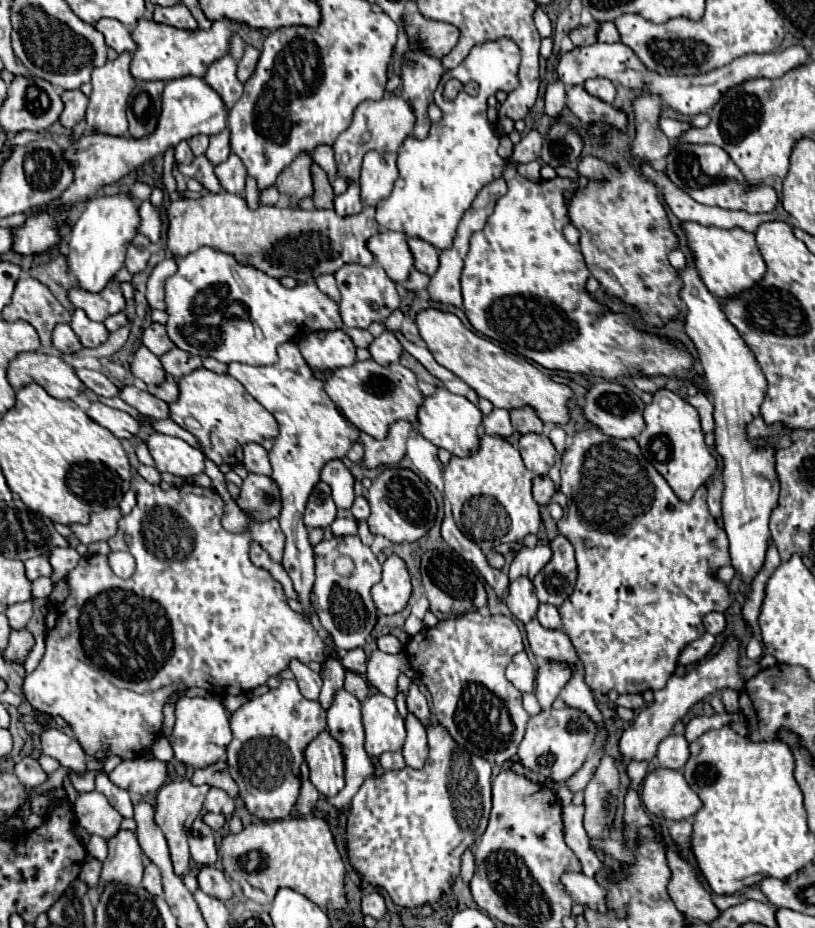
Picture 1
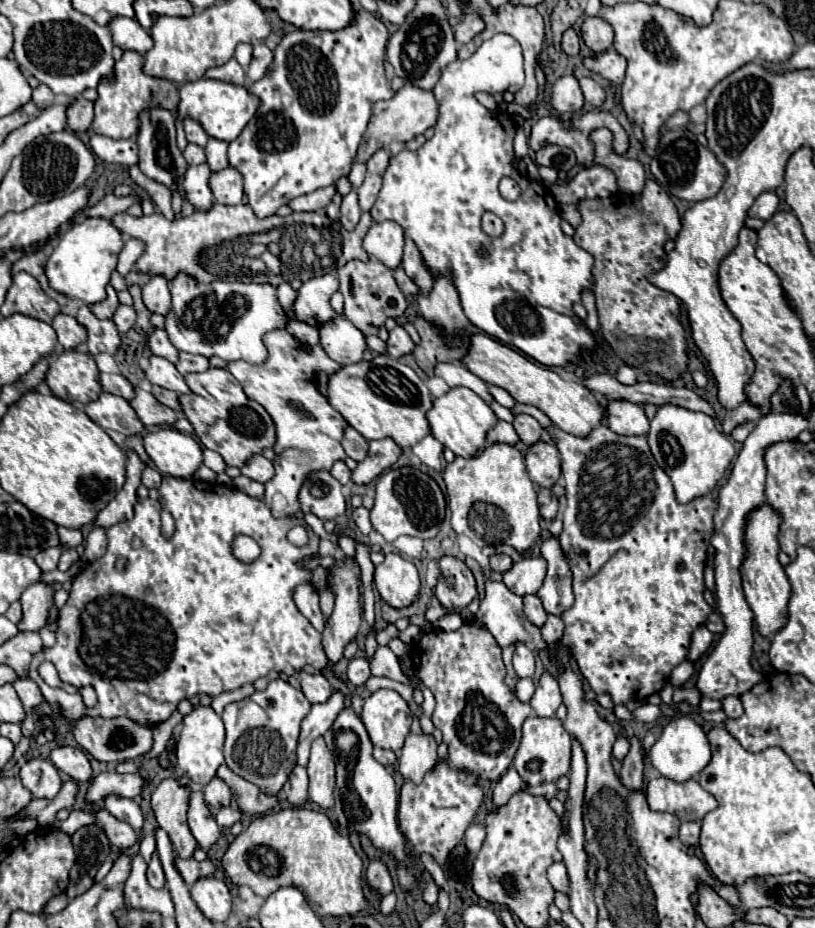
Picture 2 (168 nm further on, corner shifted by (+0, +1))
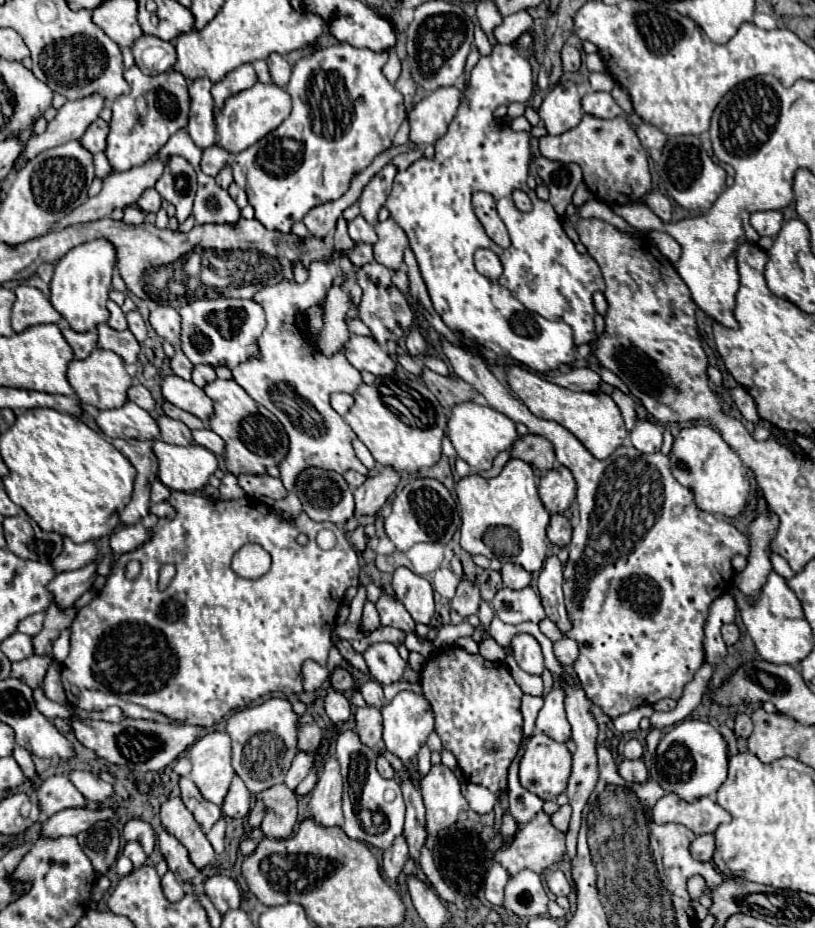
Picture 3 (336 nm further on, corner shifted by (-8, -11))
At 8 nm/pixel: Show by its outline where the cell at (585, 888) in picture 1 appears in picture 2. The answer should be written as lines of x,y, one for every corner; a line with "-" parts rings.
552,863
548,867
548,881
550,885
556,889
556,891
562,891
562,893
568,893
568,875
566,875
566,867
562,863

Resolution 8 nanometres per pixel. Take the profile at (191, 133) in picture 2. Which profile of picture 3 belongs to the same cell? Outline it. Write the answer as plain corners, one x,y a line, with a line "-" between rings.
196,79
190,83
190,125
188,133
198,149
208,149
216,141
214,127
214,101
210,95
212,83
208,79

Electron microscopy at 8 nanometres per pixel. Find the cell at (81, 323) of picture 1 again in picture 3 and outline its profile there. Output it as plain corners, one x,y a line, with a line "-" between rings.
106,323
98,325
98,347
106,349
106,351
114,351
116,355
120,355
124,359
124,363
134,363
140,351
138,341
134,339
134,335
126,329
126,331
116,331
112,327
108,327

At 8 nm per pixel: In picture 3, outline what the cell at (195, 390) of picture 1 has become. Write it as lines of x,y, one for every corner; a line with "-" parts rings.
216,379
204,387
204,393
214,401
214,413
208,419
208,425
218,433
224,443
224,461
226,469
232,475
260,475
270,465
278,465
288,453
288,435
282,423
266,409
260,407
246,391
234,381

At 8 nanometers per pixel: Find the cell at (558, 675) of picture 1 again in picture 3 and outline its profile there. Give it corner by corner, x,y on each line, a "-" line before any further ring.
554,685
554,689
544,697
544,707
538,713
536,729
542,729
556,741
570,739
570,723
564,713
564,691

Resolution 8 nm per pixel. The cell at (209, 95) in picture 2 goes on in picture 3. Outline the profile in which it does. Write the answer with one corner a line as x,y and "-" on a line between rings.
256,83
254,87
244,89
234,97
228,97
224,101
224,107
216,111
214,119
218,131
218,145
222,145
222,149
226,149
228,153
236,155
254,145
256,141
260,141
266,133
274,131
288,115
290,115
288,93
274,83

